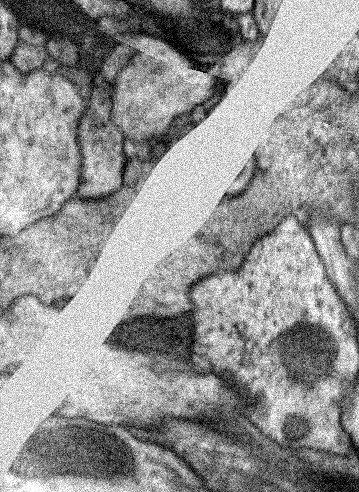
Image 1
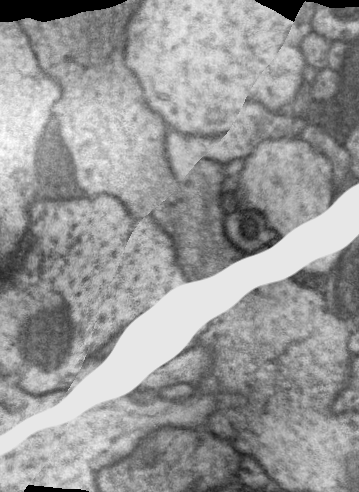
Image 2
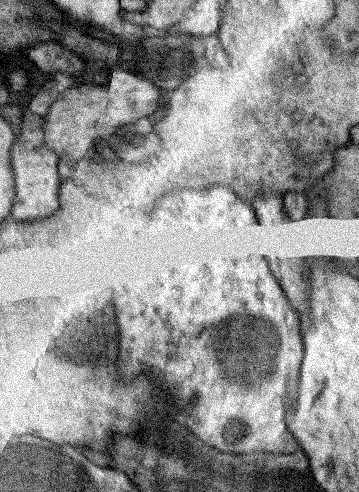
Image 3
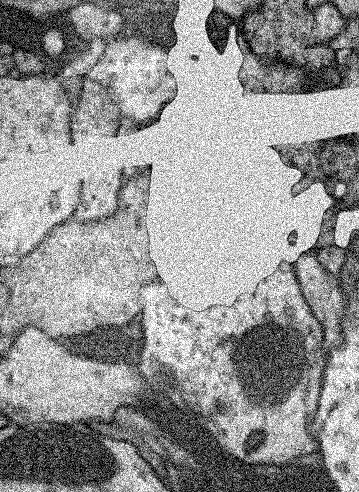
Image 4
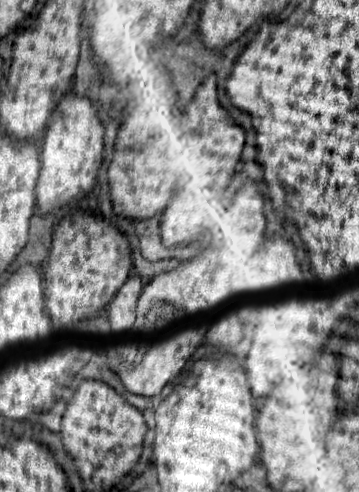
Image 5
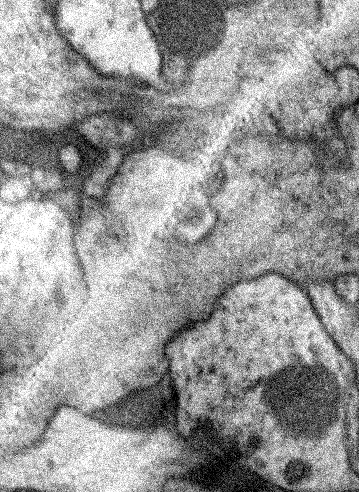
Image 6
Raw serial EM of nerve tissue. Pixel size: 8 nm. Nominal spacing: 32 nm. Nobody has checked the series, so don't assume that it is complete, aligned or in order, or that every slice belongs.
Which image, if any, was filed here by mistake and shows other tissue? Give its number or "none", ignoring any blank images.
5

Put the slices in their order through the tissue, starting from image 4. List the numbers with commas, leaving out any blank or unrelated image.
4, 6, 3, 1, 2

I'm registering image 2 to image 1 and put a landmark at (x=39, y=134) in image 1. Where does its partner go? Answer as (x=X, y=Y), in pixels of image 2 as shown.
(x=230, y=89)

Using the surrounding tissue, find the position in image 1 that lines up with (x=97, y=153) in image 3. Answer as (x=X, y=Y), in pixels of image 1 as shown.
(x=150, y=149)

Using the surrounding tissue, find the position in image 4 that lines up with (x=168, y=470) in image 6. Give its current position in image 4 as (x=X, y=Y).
(x=123, y=400)

